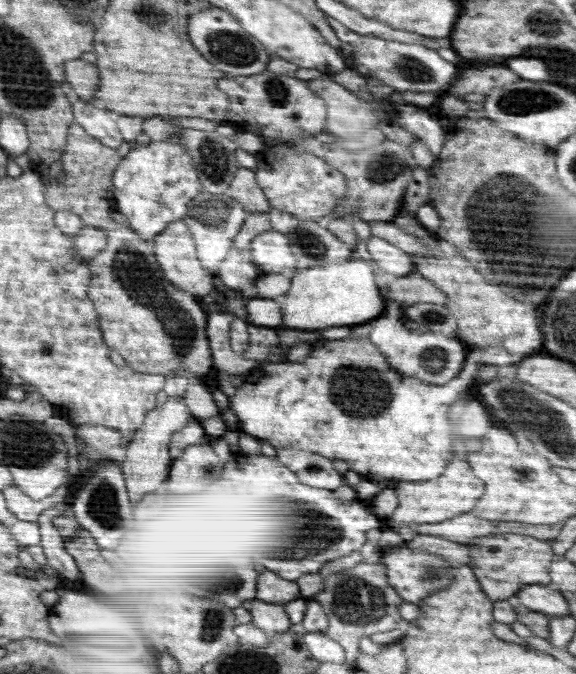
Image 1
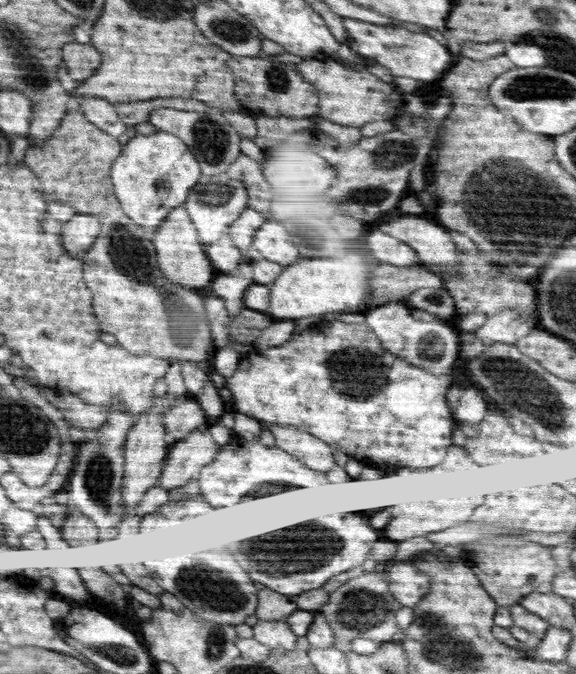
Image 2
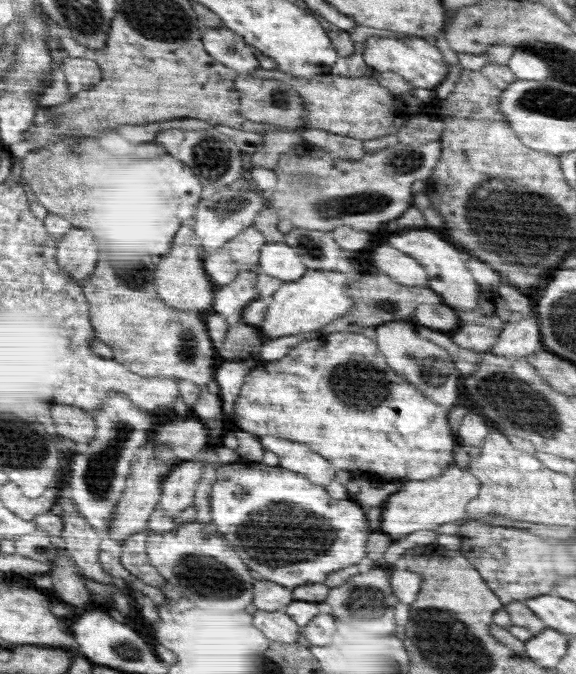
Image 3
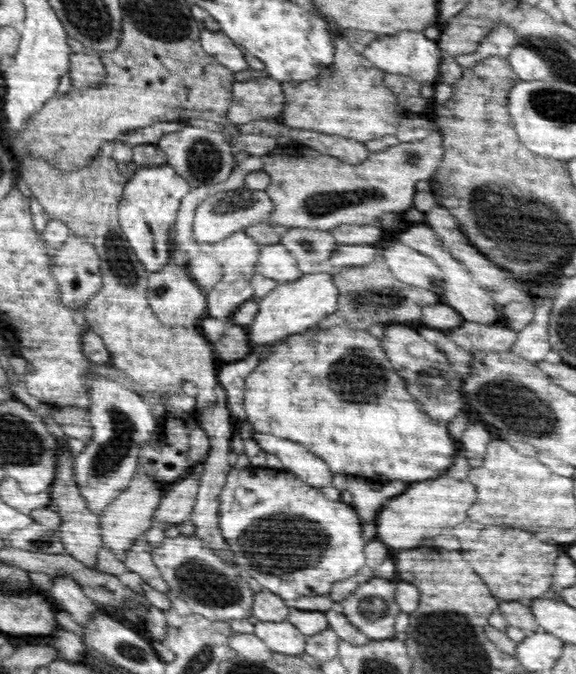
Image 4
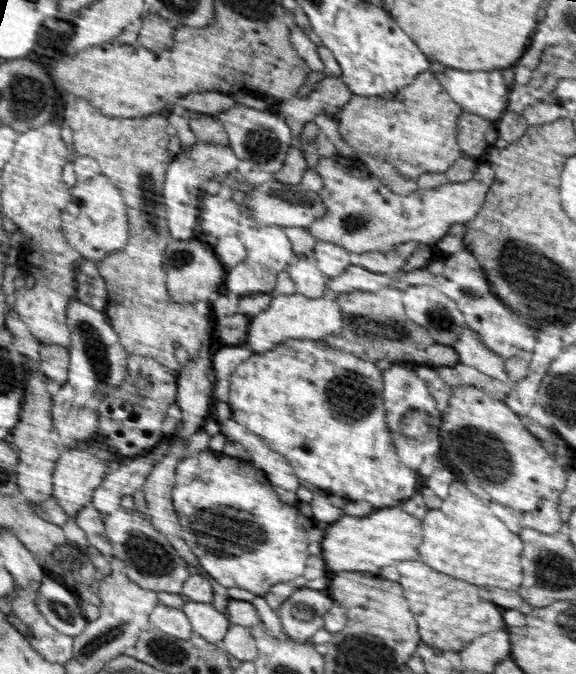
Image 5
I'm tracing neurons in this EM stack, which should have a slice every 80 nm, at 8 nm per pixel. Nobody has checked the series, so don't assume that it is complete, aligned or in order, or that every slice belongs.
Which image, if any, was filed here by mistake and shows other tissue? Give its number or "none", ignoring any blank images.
none

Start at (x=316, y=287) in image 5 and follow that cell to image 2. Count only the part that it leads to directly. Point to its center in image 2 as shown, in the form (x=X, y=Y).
(x=272, y=241)

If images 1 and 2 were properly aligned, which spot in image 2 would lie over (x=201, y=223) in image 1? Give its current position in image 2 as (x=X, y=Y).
(x=199, y=207)

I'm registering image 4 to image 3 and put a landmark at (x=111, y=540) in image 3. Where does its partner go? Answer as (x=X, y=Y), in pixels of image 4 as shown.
(x=111, y=537)

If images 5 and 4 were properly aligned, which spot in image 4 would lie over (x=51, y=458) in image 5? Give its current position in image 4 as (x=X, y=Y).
(x=91, y=511)

